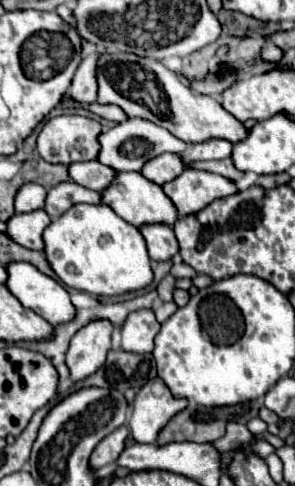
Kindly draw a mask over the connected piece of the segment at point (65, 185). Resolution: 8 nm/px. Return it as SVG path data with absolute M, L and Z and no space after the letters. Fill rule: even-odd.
M63 181L47 191L47 199L45 199L43 209L47 211L47 215L51 219L57 219L71 205L77 205L77 203L101 203L101 195L97 191L77 185L75 181Z

